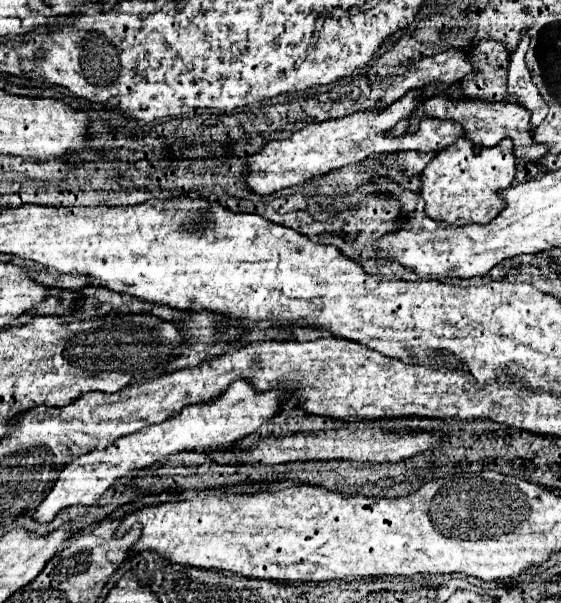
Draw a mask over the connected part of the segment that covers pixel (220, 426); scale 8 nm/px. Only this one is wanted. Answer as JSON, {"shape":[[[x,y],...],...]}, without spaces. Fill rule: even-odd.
{"shape":[[[236,380],[230,384],[230,388],[216,398],[212,404],[198,404],[198,406],[186,406],[180,414],[168,418],[162,424],[146,426],[134,434],[118,438],[110,448],[104,450],[92,450],[78,460],[72,460],[64,472],[60,472],[60,478],[56,480],[52,492],[42,500],[42,504],[30,514],[36,522],[48,524],[56,518],[56,514],[68,506],[92,506],[112,484],[114,480],[126,476],[132,470],[140,470],[146,466],[152,466],[158,458],[178,454],[184,450],[196,450],[196,448],[218,448],[218,446],[230,446],[244,436],[256,432],[262,424],[266,424],[280,408],[280,398],[288,396],[288,392],[254,392],[250,388],[248,380]]]}

